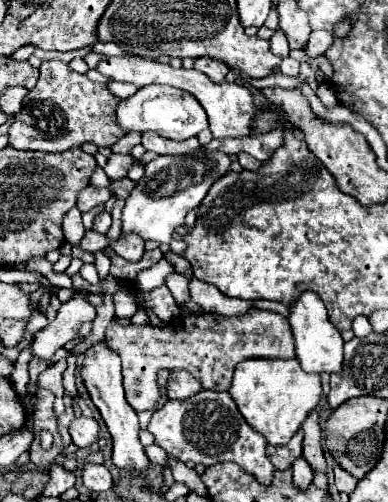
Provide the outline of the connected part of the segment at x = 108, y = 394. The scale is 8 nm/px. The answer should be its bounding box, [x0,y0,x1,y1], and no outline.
[81,341,151,477]

